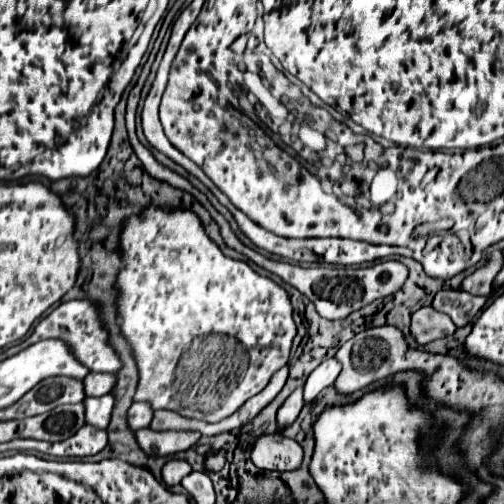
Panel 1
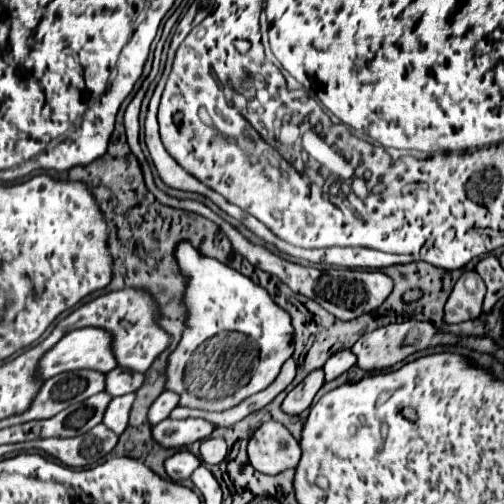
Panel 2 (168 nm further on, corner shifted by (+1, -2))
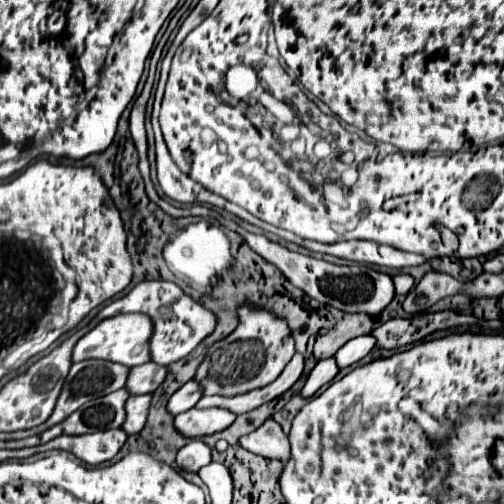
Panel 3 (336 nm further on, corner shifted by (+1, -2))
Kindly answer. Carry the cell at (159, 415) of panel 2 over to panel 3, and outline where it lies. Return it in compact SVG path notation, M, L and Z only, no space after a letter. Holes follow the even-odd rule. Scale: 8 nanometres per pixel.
M194 380L186 382L182 388L178 388L170 400L168 400L168 414L180 414L180 412L186 412L190 410L202 396L202 390L198 390L198 386L194 384Z

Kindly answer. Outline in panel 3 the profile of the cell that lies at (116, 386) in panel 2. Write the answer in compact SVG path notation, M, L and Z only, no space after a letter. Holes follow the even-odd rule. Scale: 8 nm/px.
M154 362L130 368L126 390L130 394L150 394L158 388L158 384L162 384L166 376L164 372L166 372L166 366L158 366Z

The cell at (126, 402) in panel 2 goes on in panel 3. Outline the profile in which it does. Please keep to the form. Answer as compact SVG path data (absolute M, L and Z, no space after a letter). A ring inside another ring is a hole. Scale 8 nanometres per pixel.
M150 394L144 396L130 396L126 402L126 420L122 430L126 434L138 434L144 428L148 406L150 406Z

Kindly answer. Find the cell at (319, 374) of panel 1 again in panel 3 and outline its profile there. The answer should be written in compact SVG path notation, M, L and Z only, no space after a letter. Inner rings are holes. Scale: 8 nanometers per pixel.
M358 336L358 338L352 338L350 342L346 342L346 344L334 354L338 368L348 368L348 366L352 366L354 362L362 360L362 358L374 348L374 342L376 342L376 340L374 340L372 336Z

